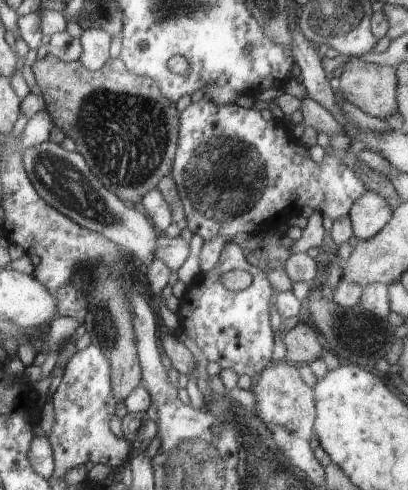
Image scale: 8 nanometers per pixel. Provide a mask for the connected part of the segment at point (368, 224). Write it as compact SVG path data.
M366 191L351 208L349 217L353 235L359 240L374 237L384 225L388 224L392 213L392 207L386 203L382 195L374 191Z

